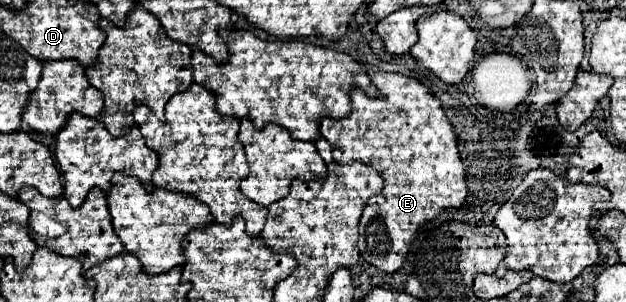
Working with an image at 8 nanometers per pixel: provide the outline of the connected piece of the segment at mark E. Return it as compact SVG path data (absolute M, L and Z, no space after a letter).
M367 69L369 77L381 89L381 99L367 97L361 89L351 91L353 111L345 119L321 119L321 135L333 149L335 163L351 165L355 161L371 165L385 181L379 197L371 197L359 223L361 257L381 273L397 273L405 265L411 243L419 227L437 219L447 209L459 209L467 203L465 167L459 157L457 137L445 117L437 97L409 77L379 73Z

